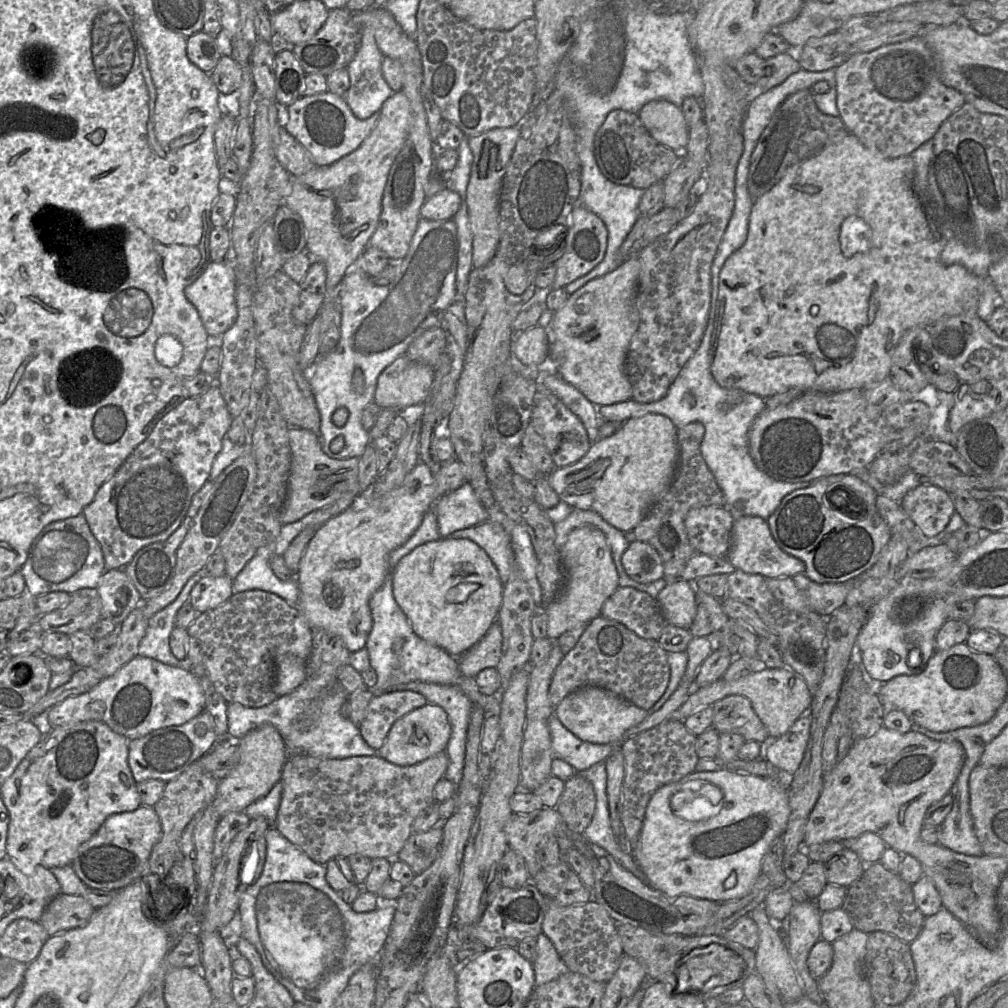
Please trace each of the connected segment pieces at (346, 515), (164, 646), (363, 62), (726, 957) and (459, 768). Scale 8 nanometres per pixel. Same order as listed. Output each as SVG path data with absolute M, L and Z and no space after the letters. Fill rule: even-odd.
M455 459L441 463L439 472L433 474L425 463L418 460L401 486L381 498L367 499L368 506L361 510L347 509L332 517L319 527L306 547L295 577L300 591L298 608L312 629L339 636L351 653L366 646L373 624L369 601L384 583L390 552L403 545L414 534L425 514L441 496L466 483L461 462Z
M205 569L195 573L184 585L178 597L168 606L158 611L148 621L146 634L140 642L138 655L153 658L166 665L191 671L191 663L186 658L177 659L171 652L169 639L175 628L175 618L181 606L189 600L192 588L206 576Z
M363 26L361 34L360 46L347 66L350 86L344 95L344 100L356 118L365 120L380 111L384 102L394 91L389 87L382 75L382 60L384 56L376 45L373 28L371 26Z
M719 944L692 950L677 965L676 994L705 993L740 978L745 969L743 958Z
M411 681L393 686L388 692L406 690L421 693L427 702L440 706L447 713L451 736L446 747L448 766L444 777L458 786L463 775L467 729L474 704L457 686Z

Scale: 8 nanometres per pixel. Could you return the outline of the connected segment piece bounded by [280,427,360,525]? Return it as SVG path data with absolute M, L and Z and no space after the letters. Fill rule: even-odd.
M289 427L288 437L291 448L291 468L286 498L280 512L282 525L295 522L342 497L356 497L360 494L359 458L336 460L328 457L322 449L319 438L307 429Z

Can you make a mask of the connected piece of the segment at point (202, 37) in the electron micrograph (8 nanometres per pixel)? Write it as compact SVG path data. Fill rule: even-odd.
M203 31L187 38L186 54L194 65L208 74L213 71L222 56L216 38Z

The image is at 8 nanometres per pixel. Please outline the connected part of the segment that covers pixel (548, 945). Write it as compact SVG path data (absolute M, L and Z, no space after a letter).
M542 932L536 937L536 957L532 962L535 985L540 986L569 971L550 939Z

